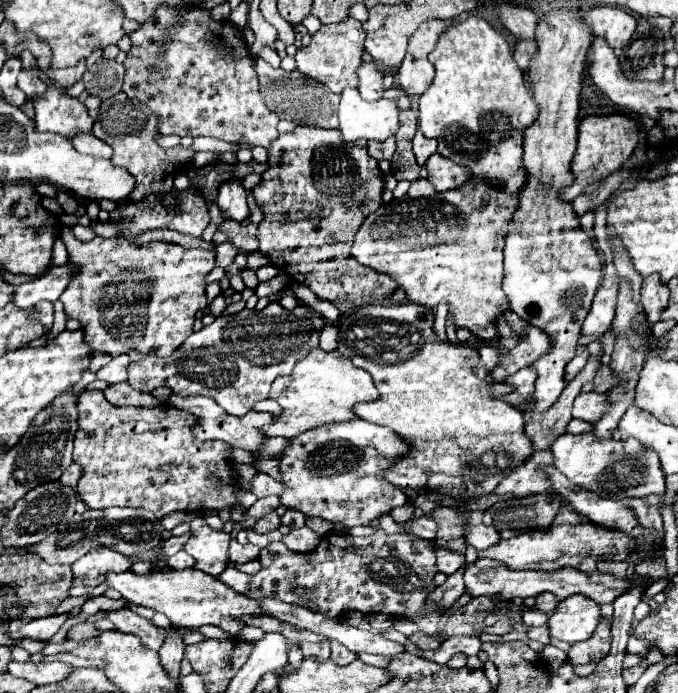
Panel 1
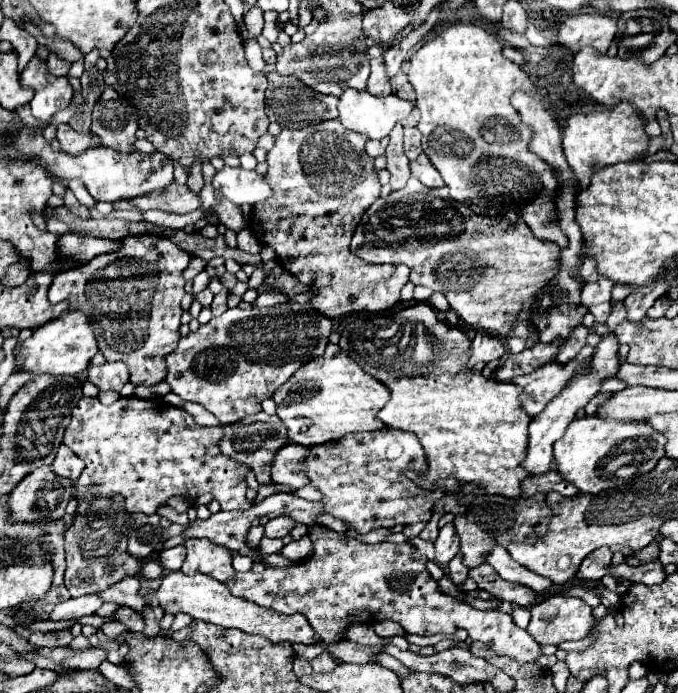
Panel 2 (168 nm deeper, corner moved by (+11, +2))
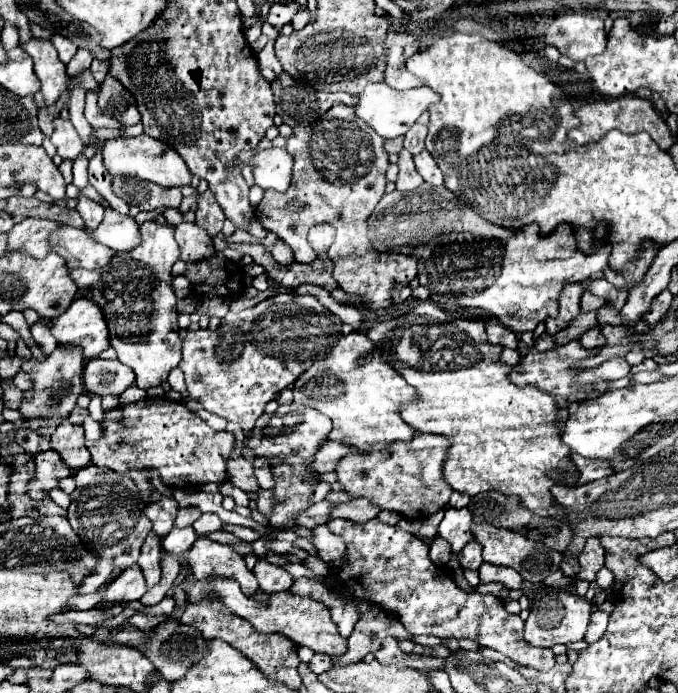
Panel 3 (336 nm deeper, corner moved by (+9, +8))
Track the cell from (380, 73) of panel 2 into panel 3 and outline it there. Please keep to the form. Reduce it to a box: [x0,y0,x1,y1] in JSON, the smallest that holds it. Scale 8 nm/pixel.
[384,48,424,90]

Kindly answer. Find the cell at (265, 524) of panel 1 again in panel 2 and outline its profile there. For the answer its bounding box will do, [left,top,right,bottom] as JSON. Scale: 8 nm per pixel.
[266,516,296,538]

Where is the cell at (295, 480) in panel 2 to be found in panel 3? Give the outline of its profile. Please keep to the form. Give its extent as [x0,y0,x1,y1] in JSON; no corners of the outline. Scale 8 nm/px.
[308,440,350,474]

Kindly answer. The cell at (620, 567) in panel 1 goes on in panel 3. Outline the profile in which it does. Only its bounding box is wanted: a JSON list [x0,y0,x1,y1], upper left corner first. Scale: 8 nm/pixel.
[578,538,606,580]

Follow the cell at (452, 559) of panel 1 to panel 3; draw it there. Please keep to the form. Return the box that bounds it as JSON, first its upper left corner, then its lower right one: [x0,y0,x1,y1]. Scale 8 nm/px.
[438,508,472,552]

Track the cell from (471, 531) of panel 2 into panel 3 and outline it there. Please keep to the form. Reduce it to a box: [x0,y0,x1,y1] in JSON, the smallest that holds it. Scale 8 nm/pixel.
[472,524,560,582]

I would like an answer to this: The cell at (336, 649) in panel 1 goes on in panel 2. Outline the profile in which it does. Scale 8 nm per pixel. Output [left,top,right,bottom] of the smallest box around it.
[310,652,336,674]

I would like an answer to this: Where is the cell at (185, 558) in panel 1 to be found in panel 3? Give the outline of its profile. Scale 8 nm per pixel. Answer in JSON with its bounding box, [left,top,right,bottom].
[162,526,196,556]

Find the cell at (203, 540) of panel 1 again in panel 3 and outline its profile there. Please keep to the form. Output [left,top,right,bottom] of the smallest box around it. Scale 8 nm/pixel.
[188,538,258,594]

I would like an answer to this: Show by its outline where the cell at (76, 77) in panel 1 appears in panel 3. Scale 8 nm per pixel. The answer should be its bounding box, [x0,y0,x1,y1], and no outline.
[52,36,76,64]

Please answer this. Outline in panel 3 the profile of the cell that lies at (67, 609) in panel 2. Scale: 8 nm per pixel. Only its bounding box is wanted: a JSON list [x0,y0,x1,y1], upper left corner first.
[104,566,146,602]

